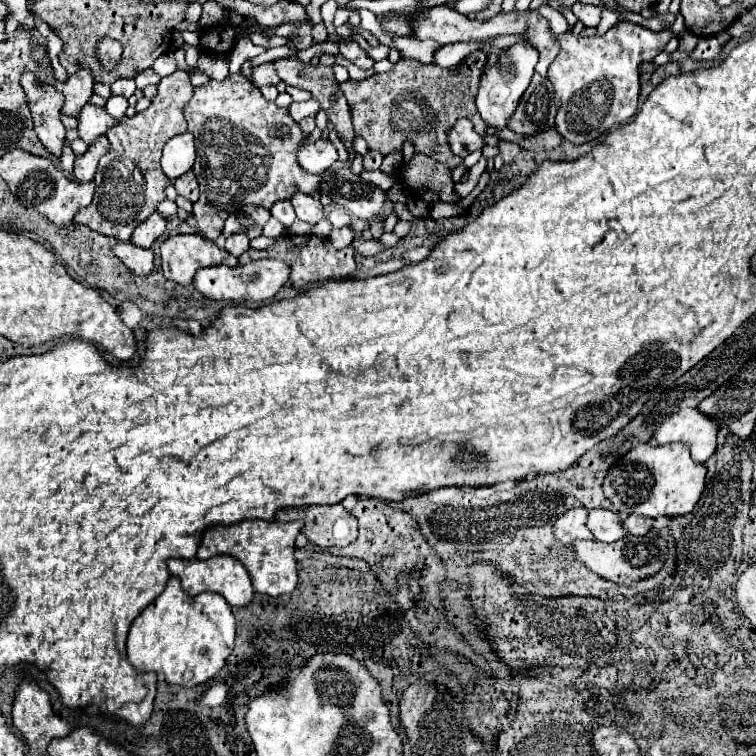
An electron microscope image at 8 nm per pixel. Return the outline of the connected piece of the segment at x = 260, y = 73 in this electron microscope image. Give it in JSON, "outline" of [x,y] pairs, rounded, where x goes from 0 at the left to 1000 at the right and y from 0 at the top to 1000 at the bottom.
{"outline":[[[352,82],[352,85],[344,85],[333,93],[333,111],[336,114],[349,114],[349,111],[368,111],[370,108],[370,101],[365,98],[365,90],[360,87],[360,82]]]}

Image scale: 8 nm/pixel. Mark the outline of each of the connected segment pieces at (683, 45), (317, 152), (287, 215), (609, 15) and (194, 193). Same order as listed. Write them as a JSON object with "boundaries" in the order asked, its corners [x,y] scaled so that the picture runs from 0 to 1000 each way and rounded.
{"boundaries":[[[[907,40],[907,42],[902,45],[902,50],[899,50],[897,66],[899,66],[899,69],[915,69],[915,66],[921,63],[921,58],[923,58],[923,48]]],[[[418,185],[397,196],[394,217],[410,230],[426,230],[447,212],[447,201],[437,185]]],[[[370,265],[370,267],[365,267],[365,270],[357,275],[357,283],[360,283],[365,291],[370,291],[378,302],[381,302],[381,299],[389,294],[389,288],[392,288],[384,265]]],[[[798,12],[796,24],[791,33],[791,40],[788,46],[795,48],[802,44],[810,34],[813,34],[817,29],[816,21],[807,13]]],[[[249,225],[243,233],[233,235],[230,246],[233,246],[235,257],[243,259],[243,262],[249,262],[251,267],[262,265],[262,238],[259,238],[259,233],[257,233],[254,225]]]]}

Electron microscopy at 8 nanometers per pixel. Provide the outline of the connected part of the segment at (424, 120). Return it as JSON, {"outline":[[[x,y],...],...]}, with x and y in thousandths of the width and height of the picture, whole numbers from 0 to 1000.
{"outline":[[[630,69],[630,77],[616,74],[606,85],[603,98],[598,98],[598,90],[582,90],[574,85],[532,77],[511,98],[450,111],[450,119],[463,138],[471,180],[479,180],[489,198],[500,198],[508,206],[519,198],[529,198],[537,185],[545,185],[550,190],[550,201],[585,214],[585,204],[595,198],[590,190],[590,175],[606,156],[619,156],[627,164],[627,172],[632,172],[638,180],[643,177],[646,167],[635,156],[627,138],[640,85],[643,71]]]}

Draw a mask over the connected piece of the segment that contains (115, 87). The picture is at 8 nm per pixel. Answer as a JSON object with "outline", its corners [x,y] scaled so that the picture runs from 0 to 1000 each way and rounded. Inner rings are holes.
{"outline":[[[169,103],[153,106],[148,111],[148,124],[159,124],[164,130],[172,130],[177,124],[177,119],[180,119],[180,111],[177,111],[177,106],[169,106]]]}

